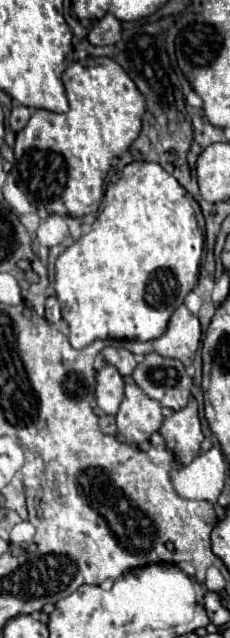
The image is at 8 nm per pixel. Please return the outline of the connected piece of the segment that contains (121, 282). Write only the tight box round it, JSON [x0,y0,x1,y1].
[54,161,204,349]

